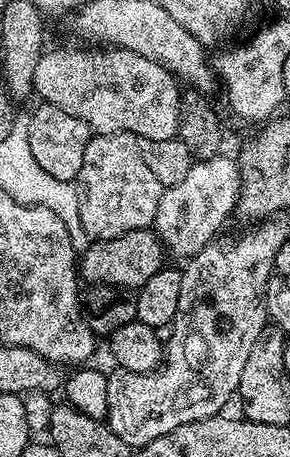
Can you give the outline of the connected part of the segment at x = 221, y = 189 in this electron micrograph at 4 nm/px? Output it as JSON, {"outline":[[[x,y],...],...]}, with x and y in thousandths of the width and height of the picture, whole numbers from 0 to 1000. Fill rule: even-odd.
{"outline":[[[800,341],[669,350],[645,385],[617,400],[579,407],[548,435],[534,508],[555,521],[559,538],[621,567],[672,560],[759,512],[748,508],[772,497],[776,481],[807,473],[828,416],[824,365]]]}

